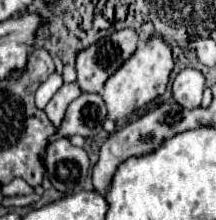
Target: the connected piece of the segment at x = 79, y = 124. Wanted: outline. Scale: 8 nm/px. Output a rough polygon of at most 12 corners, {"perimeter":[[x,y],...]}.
{"perimeter":[[81,94],[69,104],[59,134],[93,138],[103,130],[105,102]]}

